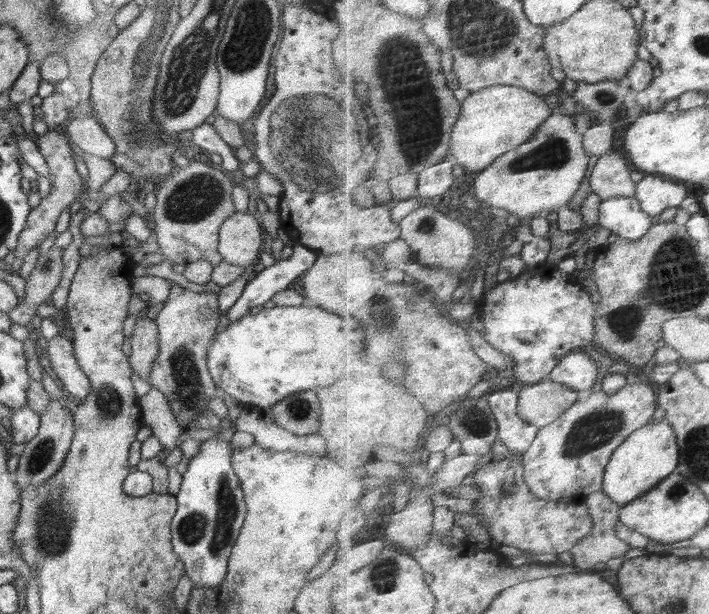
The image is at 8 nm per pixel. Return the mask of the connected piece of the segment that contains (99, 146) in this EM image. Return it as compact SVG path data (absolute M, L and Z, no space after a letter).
M94 115L79 116L67 124L70 140L84 152L109 159L115 153L114 141L104 132Z

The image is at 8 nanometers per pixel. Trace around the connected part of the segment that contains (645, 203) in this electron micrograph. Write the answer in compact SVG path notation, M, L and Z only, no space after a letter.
M649 175L637 184L636 197L644 212L658 218L666 210L682 206L690 190L679 180L670 180L658 175Z

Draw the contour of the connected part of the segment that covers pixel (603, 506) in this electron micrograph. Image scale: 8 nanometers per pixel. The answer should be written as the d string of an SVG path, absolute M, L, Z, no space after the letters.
M600 490L587 498L586 504L595 518L595 529L571 550L580 568L602 568L611 558L625 556L633 546L617 535L618 516L624 507Z

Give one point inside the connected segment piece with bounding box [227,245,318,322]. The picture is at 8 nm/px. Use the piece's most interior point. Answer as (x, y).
(262, 287)

